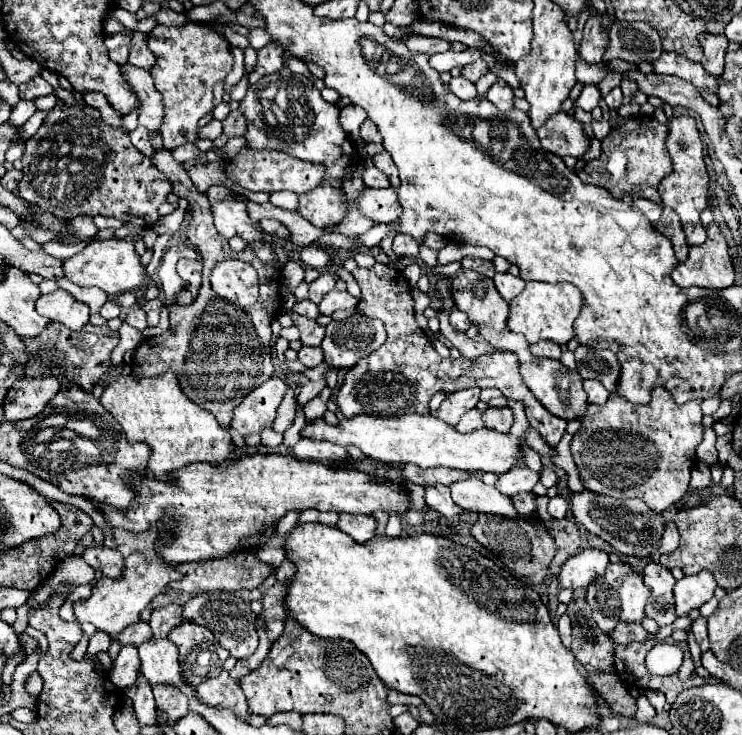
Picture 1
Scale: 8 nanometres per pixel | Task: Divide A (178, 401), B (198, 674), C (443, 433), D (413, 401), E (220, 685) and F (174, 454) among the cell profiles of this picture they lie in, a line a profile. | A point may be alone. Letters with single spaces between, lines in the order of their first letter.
A F
B
C
D
E

